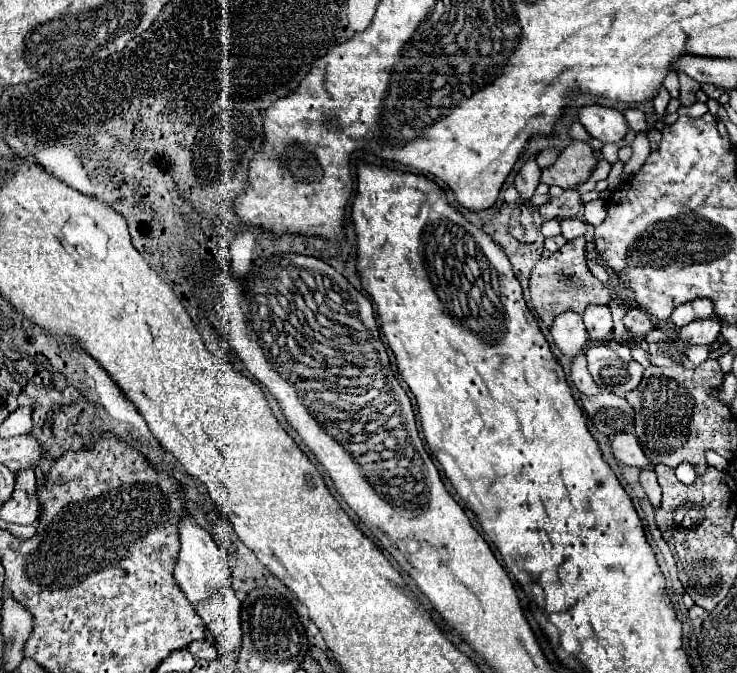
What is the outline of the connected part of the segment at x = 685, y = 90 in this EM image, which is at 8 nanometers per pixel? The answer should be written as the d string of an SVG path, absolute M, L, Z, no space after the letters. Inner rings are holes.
M678 73L678 77L680 77L680 99L682 99L682 105L696 103L696 93L700 91L700 83L692 81L684 73Z

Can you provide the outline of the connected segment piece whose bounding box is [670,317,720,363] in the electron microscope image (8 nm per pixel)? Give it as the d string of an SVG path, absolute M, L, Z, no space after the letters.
M716 317L694 321L678 331L678 337L674 341L676 345L670 345L670 357L682 363L686 359L688 345L710 345L716 341L718 333L720 333L720 321L716 321Z

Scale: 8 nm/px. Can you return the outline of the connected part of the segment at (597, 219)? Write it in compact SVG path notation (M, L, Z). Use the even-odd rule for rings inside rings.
M596 199L596 201L590 201L584 205L584 219L588 225L600 225L606 217L606 203L602 199Z

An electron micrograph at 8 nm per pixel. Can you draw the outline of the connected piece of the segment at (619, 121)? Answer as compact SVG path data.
M600 105L580 109L580 123L586 127L586 131L594 139L598 139L602 143L618 143L630 131L628 123L620 111L606 109Z

